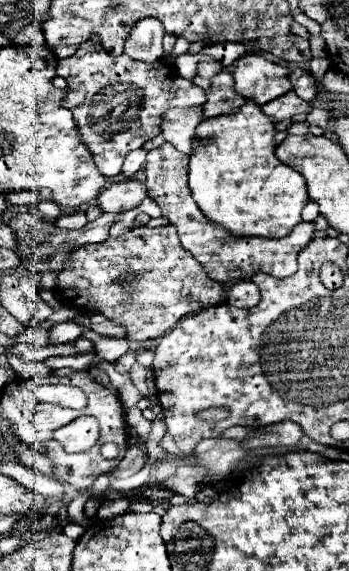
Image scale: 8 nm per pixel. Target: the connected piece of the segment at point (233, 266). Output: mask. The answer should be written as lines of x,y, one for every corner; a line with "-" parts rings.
164,143
146,155
146,189
148,197
158,203
162,215
178,229
182,247
192,251
196,259
204,265
210,279
228,283
234,279
252,279
254,273
262,271
272,277
290,277
296,273
298,253
310,243
314,233
314,223
298,223
286,239
230,239
222,227
206,223
206,217
198,209
188,189
188,155
180,153
172,143

